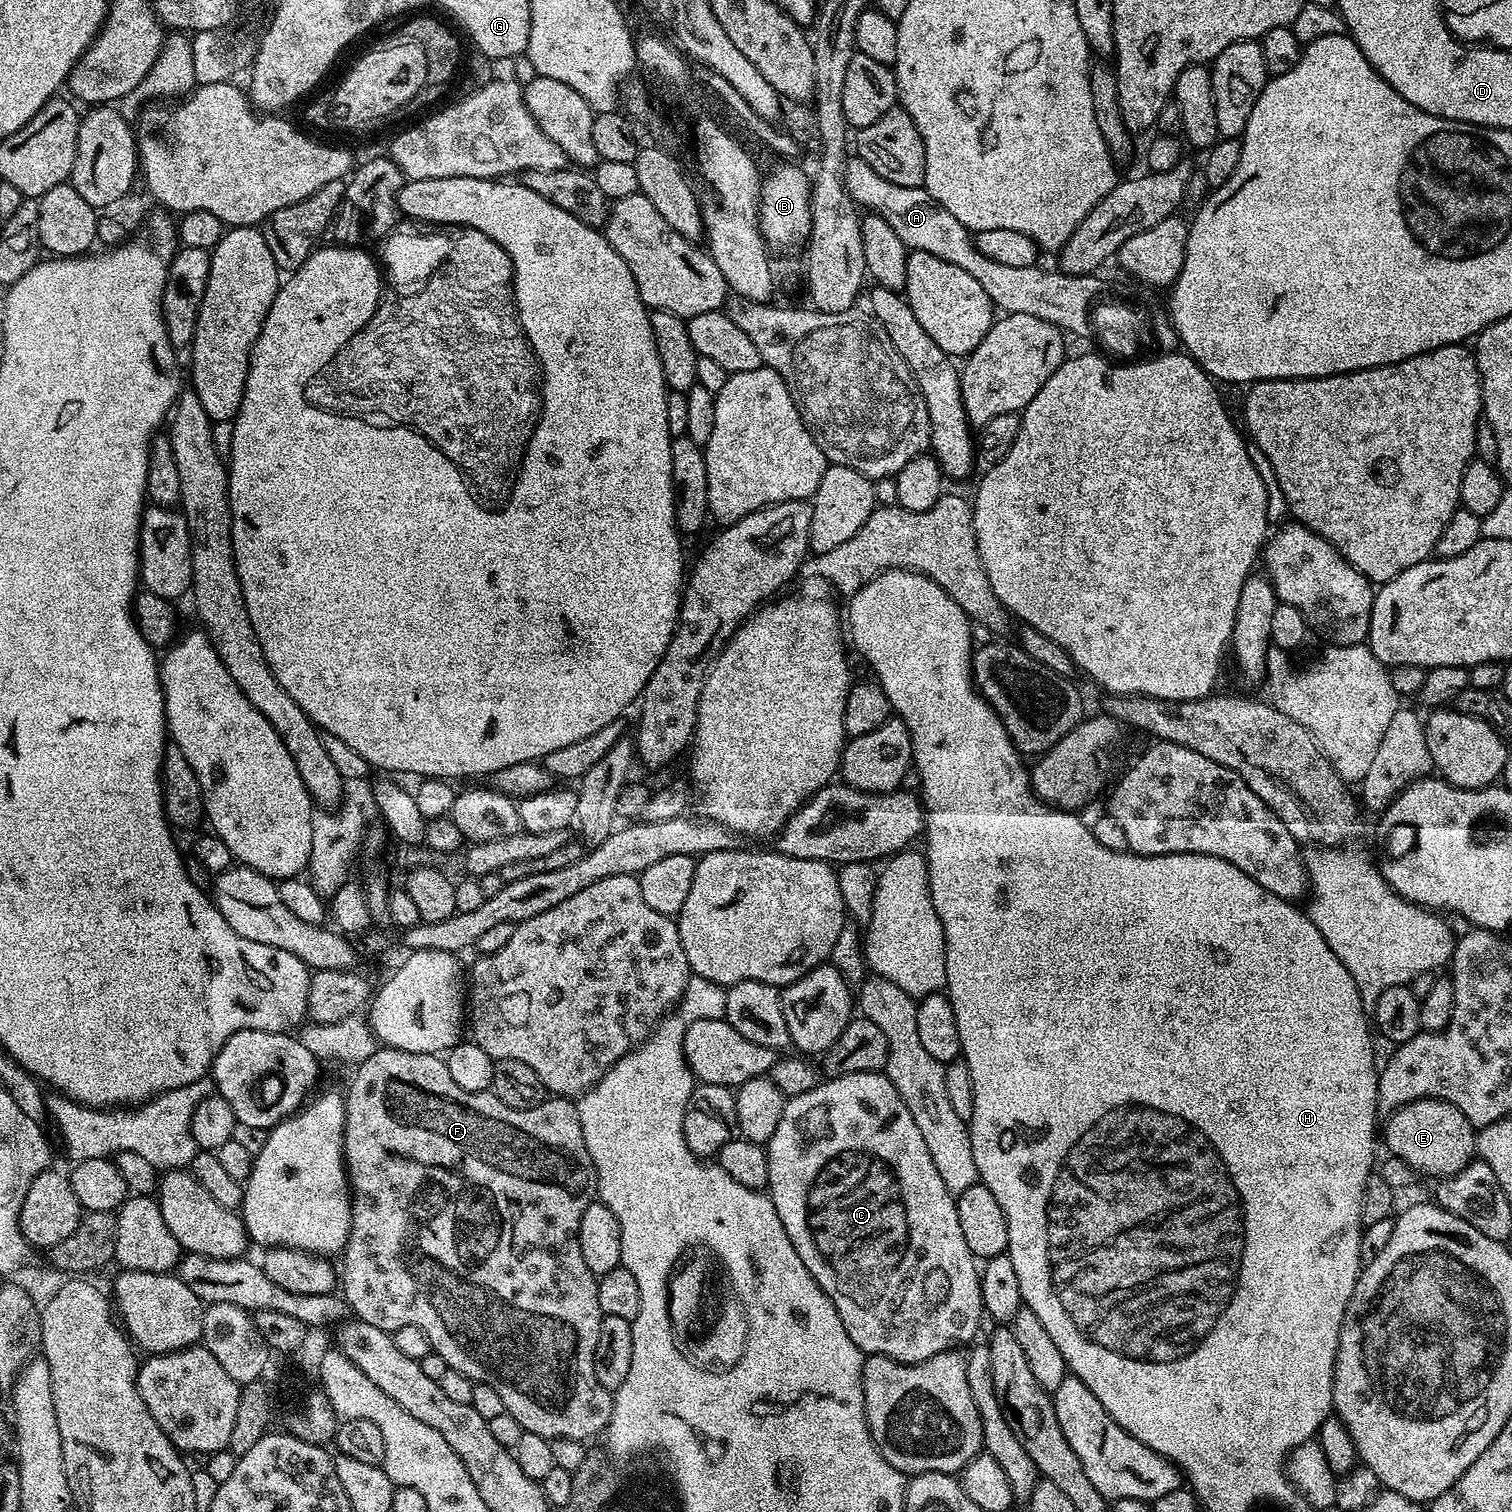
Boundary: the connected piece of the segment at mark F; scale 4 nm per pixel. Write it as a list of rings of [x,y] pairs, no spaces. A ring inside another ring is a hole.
[[[380,1046],[377,1047],[376,1052],[370,1055],[370,1058],[366,1058],[361,1064],[355,1065],[353,1072],[356,1073],[352,1076],[352,1085],[349,1086],[348,1092],[346,1091],[344,1096],[344,1109],[346,1110],[344,1167],[348,1170],[348,1183],[352,1197],[352,1226],[348,1235],[348,1245],[342,1253],[342,1261],[344,1260],[342,1295],[345,1302],[348,1303],[351,1315],[370,1326],[378,1326],[378,1330],[383,1332],[393,1332],[398,1330],[398,1326],[419,1326],[426,1333],[426,1338],[430,1338],[432,1350],[442,1358],[446,1358],[450,1368],[458,1370],[458,1374],[466,1374],[466,1378],[470,1378],[477,1384],[494,1386],[494,1391],[502,1398],[504,1411],[510,1414],[510,1418],[514,1418],[514,1422],[518,1422],[518,1426],[522,1426],[530,1434],[542,1434],[542,1438],[550,1441],[570,1438],[585,1442],[591,1441],[591,1436],[596,1436],[599,1432],[601,1435],[610,1422],[613,1397],[613,1393],[607,1392],[598,1382],[598,1374],[594,1374],[594,1346],[598,1346],[598,1326],[602,1326],[605,1314],[598,1306],[598,1286],[596,1285],[598,1277],[592,1273],[590,1266],[586,1266],[586,1261],[582,1258],[582,1246],[578,1242],[578,1230],[582,1222],[582,1214],[586,1214],[586,1206],[594,1203],[596,1196],[596,1171],[590,1158],[590,1150],[586,1150],[586,1138],[582,1138],[582,1122],[578,1122],[578,1110],[575,1103],[568,1098],[546,1098],[541,1104],[530,1110],[514,1110],[510,1106],[506,1106],[506,1102],[502,1102],[491,1090],[486,1092],[462,1090],[462,1086],[458,1086],[458,1082],[454,1082],[454,1078],[450,1078],[447,1063],[439,1055],[430,1052],[407,1052],[406,1050]]]

